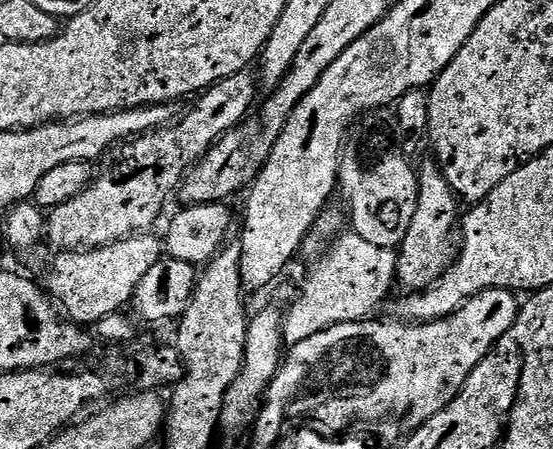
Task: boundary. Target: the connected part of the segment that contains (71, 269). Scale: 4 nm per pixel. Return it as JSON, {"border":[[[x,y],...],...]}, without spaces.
{"border":[[[145,233],[143,235],[131,235],[128,239],[123,239],[117,243],[111,243],[105,247],[96,247],[92,251],[61,251],[51,260],[48,271],[48,283],[46,282],[46,291],[49,296],[62,308],[63,314],[71,319],[73,323],[81,325],[91,325],[102,321],[102,317],[106,317],[115,311],[124,311],[132,302],[132,295],[138,289],[138,281],[142,281],[142,277],[146,277],[146,273],[150,273],[150,269],[154,269],[154,265],[158,265],[162,256],[165,254],[164,244],[159,238],[155,239],[155,234]]]}

